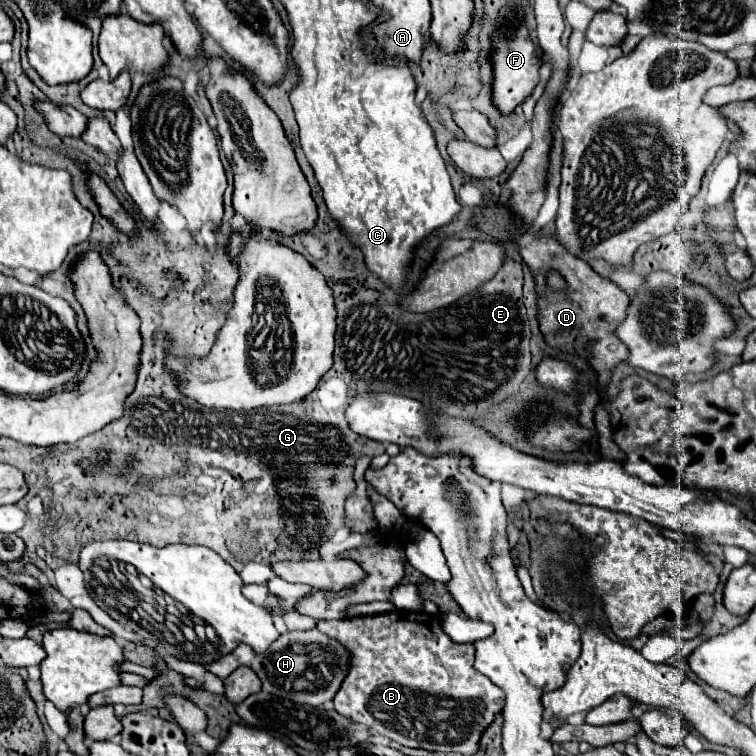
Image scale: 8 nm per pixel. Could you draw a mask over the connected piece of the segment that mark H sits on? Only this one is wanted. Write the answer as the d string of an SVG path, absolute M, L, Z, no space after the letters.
M316 628L306 630L306 632L286 632L282 634L266 652L254 654L250 646L240 644L232 654L216 660L210 664L210 672L214 672L220 678L228 678L236 668L248 666L252 668L260 680L262 680L262 690L282 696L288 700L294 700L298 704L308 704L308 706L322 706L326 700L332 700L334 694L338 692L346 668L348 668L348 652L342 644L336 640L328 638L326 634L318 632Z

